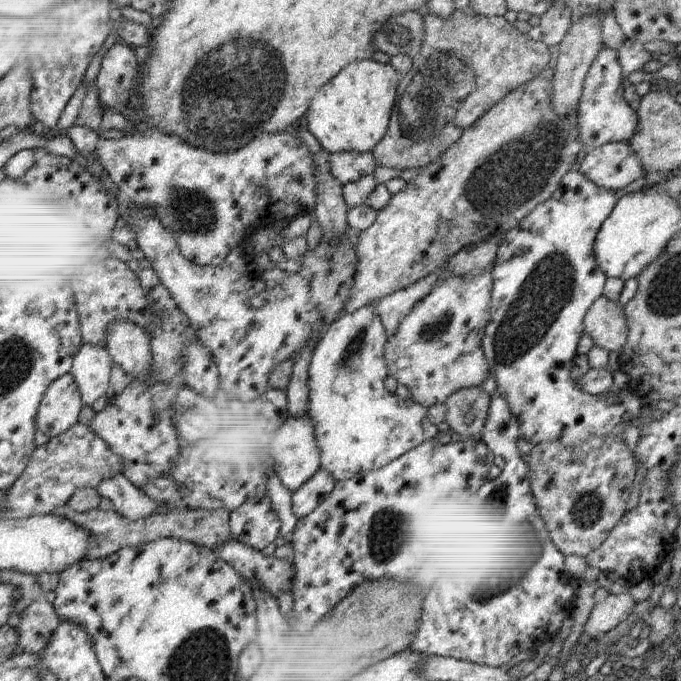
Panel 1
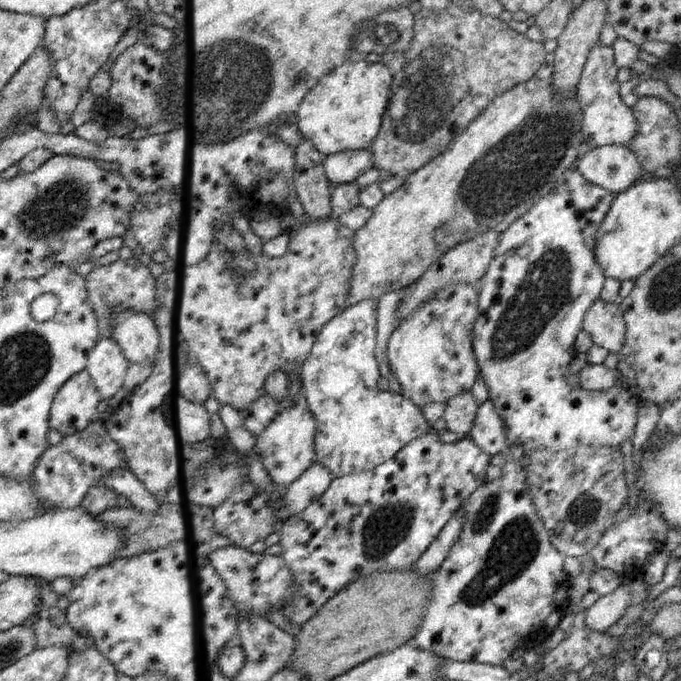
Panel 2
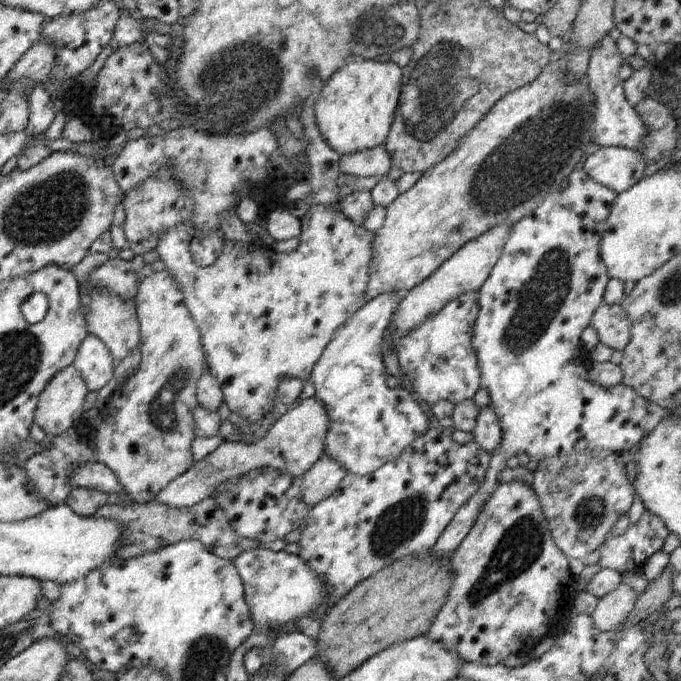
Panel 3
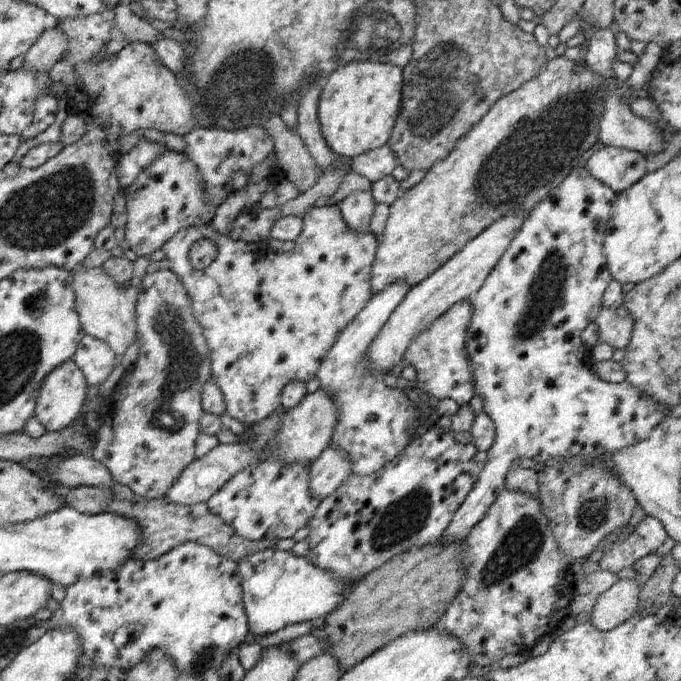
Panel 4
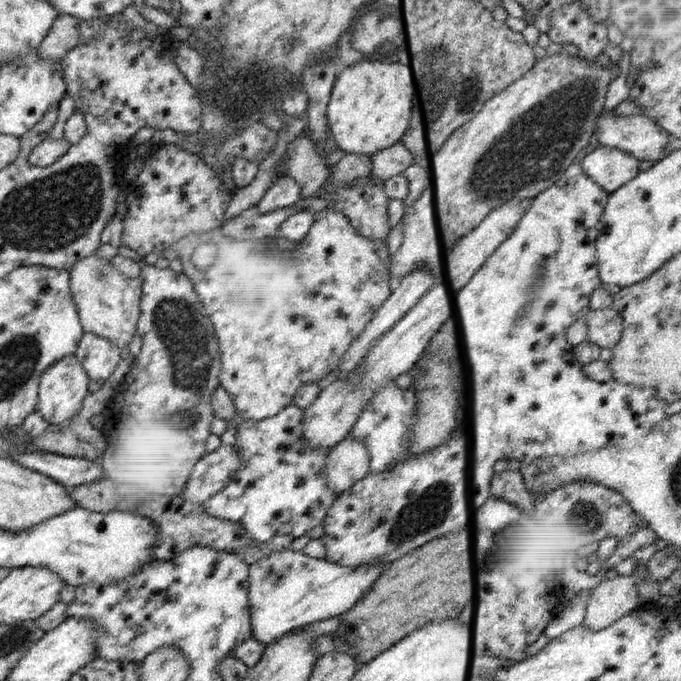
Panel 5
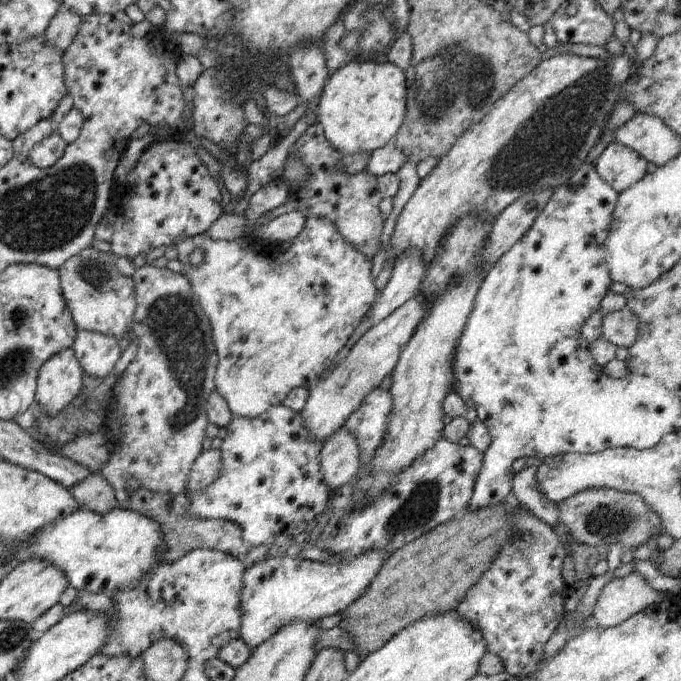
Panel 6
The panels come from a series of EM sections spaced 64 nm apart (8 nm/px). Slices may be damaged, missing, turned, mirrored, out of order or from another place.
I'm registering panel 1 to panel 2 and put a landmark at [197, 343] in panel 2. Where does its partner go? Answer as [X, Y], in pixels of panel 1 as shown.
[210, 343]

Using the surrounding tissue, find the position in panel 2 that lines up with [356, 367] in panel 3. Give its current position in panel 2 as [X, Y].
[348, 367]

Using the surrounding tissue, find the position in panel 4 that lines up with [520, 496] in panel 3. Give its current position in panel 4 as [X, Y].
[520, 496]

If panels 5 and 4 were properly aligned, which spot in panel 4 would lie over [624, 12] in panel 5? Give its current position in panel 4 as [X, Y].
[631, 12]

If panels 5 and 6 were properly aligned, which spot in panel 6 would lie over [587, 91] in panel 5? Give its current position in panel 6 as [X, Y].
[595, 90]

